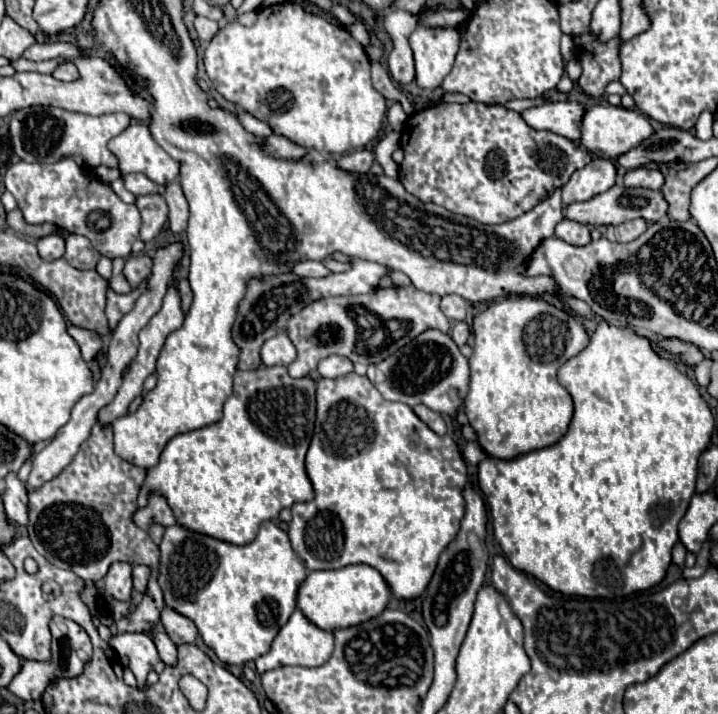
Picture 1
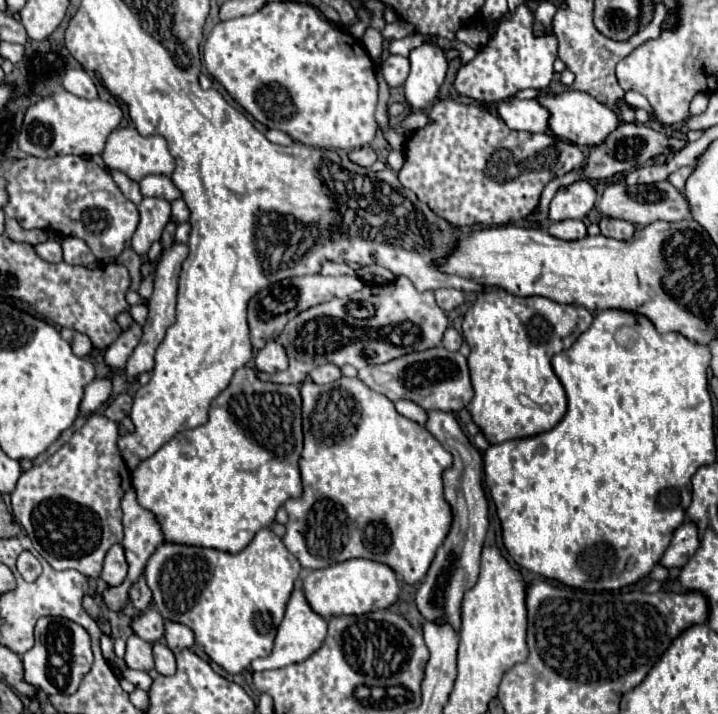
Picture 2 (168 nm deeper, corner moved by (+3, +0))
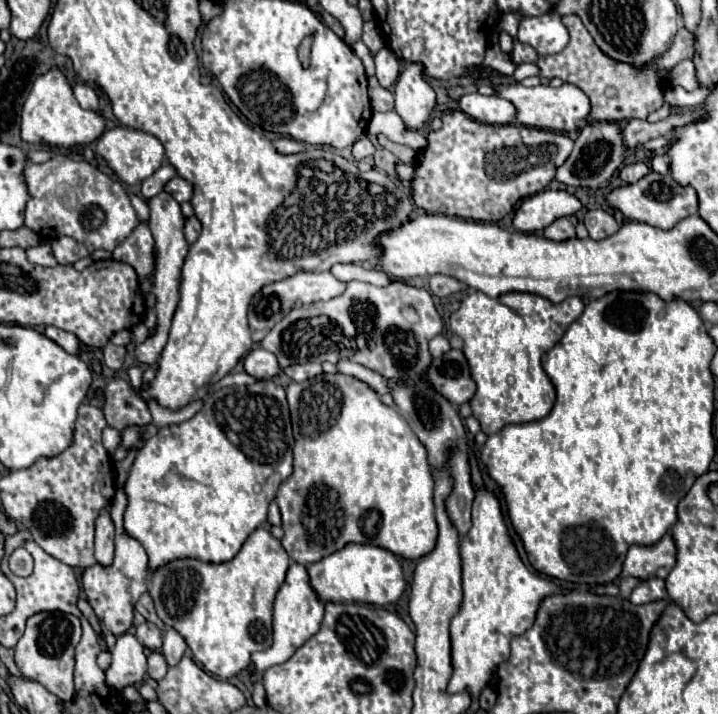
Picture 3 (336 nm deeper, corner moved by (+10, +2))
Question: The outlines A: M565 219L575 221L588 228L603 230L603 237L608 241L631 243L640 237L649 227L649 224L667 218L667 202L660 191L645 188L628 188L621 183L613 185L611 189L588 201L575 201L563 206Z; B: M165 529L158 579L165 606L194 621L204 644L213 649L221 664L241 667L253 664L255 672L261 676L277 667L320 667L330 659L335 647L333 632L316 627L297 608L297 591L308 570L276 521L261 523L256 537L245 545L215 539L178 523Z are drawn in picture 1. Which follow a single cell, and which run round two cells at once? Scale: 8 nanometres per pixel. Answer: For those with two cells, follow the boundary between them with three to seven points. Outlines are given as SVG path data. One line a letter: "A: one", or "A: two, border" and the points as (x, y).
A: two, border (648, 224), (641, 217), (637, 217), (618, 224), (608, 224), (602, 229)
B: two, border (297, 608), (279, 628), (269, 648), (253, 663)

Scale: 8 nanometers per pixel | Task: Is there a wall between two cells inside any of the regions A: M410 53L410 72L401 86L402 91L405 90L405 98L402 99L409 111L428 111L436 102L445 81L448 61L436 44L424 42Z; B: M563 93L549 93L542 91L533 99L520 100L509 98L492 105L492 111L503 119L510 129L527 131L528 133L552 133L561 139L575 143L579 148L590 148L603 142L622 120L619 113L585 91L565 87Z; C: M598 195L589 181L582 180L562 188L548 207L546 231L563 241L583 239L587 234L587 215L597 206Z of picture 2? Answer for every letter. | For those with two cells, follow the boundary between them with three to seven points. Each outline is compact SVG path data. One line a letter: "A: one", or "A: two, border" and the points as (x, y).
A: one
B: two, border (534, 97), (547, 112), (547, 129), (549, 131)
C: two, border (584, 220), (566, 218), (556, 222), (547, 222)

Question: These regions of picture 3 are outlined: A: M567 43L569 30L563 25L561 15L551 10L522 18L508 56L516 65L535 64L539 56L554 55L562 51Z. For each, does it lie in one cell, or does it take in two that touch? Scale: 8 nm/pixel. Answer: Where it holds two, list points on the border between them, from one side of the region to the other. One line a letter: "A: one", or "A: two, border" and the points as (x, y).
A: two, border (515, 37), (528, 44), (539, 55)

